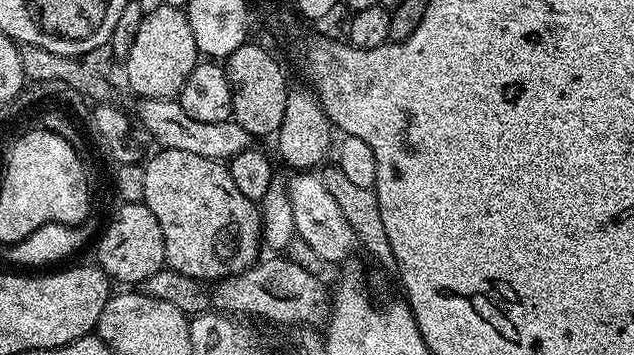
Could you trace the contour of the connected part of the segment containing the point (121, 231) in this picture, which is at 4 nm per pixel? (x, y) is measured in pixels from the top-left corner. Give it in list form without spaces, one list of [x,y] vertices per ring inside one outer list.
[[[144,201],[124,203],[118,207],[97,242],[96,265],[100,266],[114,283],[144,284],[147,276],[155,276],[155,272],[159,272],[165,266],[163,228],[159,228],[155,212],[151,212],[151,208],[147,208]]]

